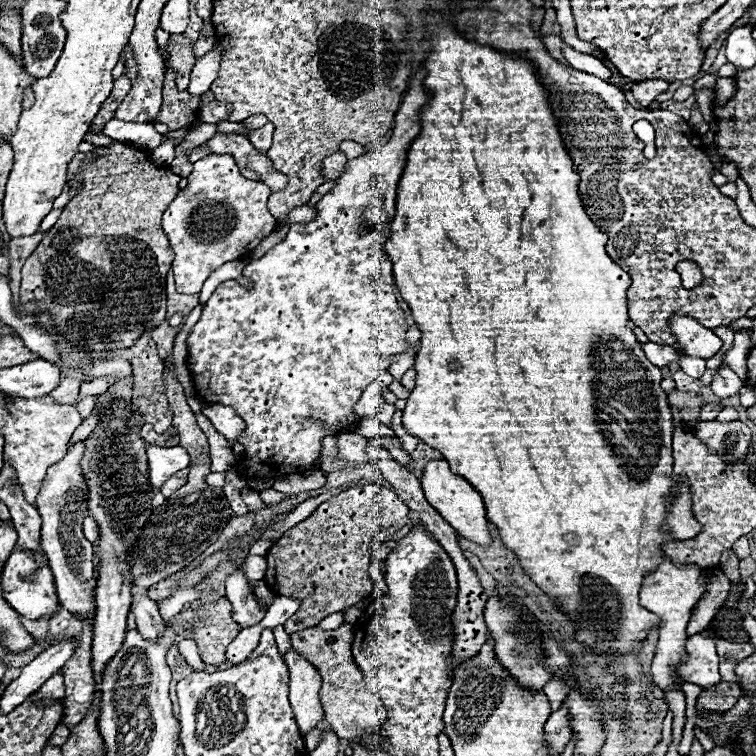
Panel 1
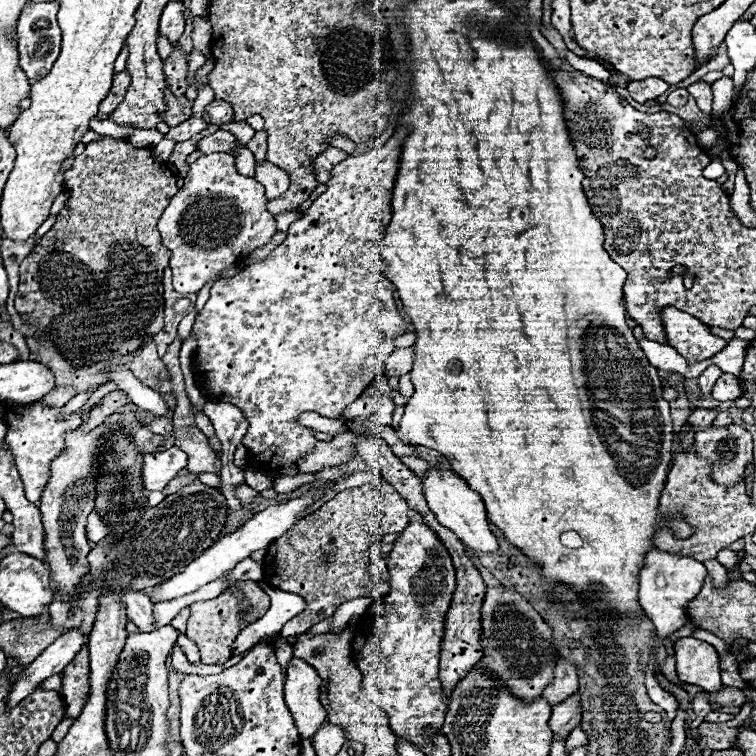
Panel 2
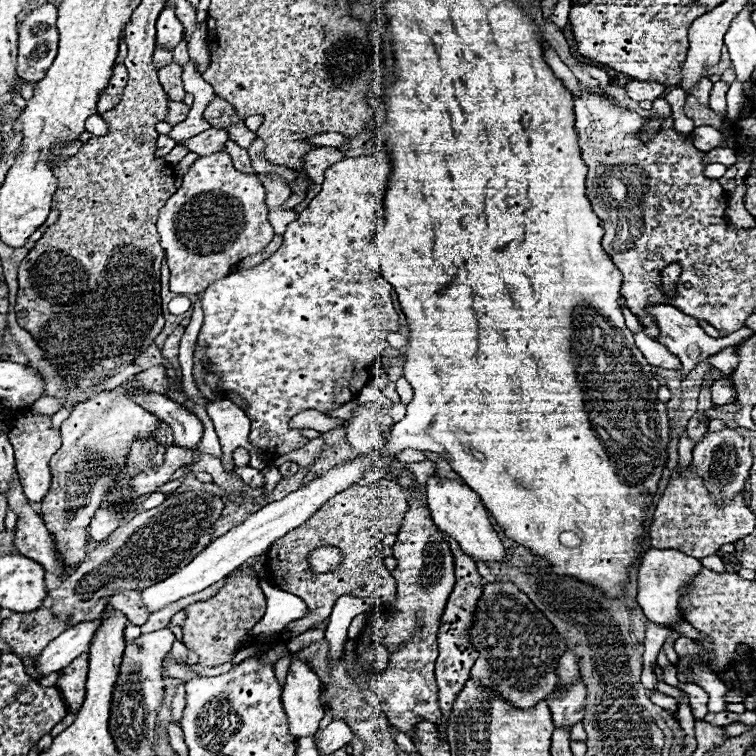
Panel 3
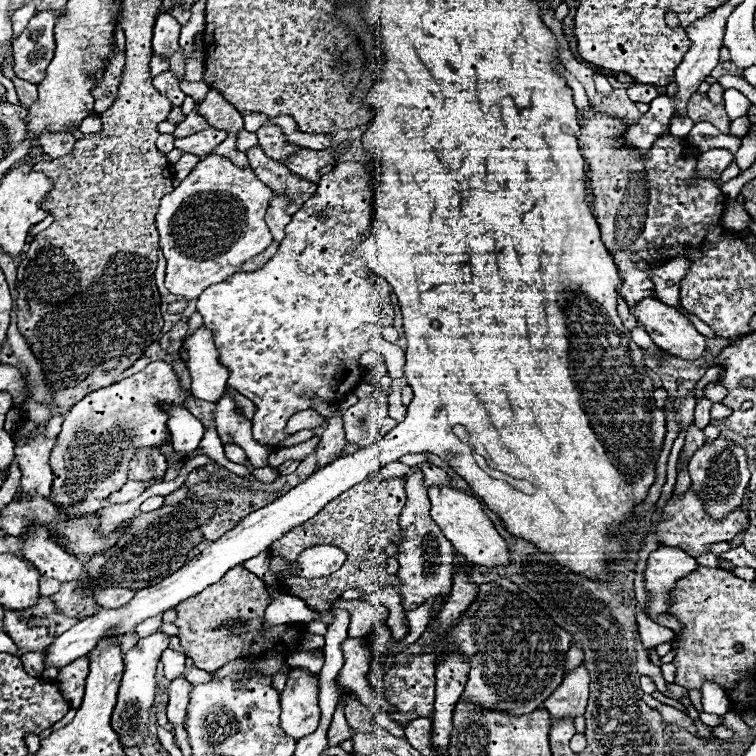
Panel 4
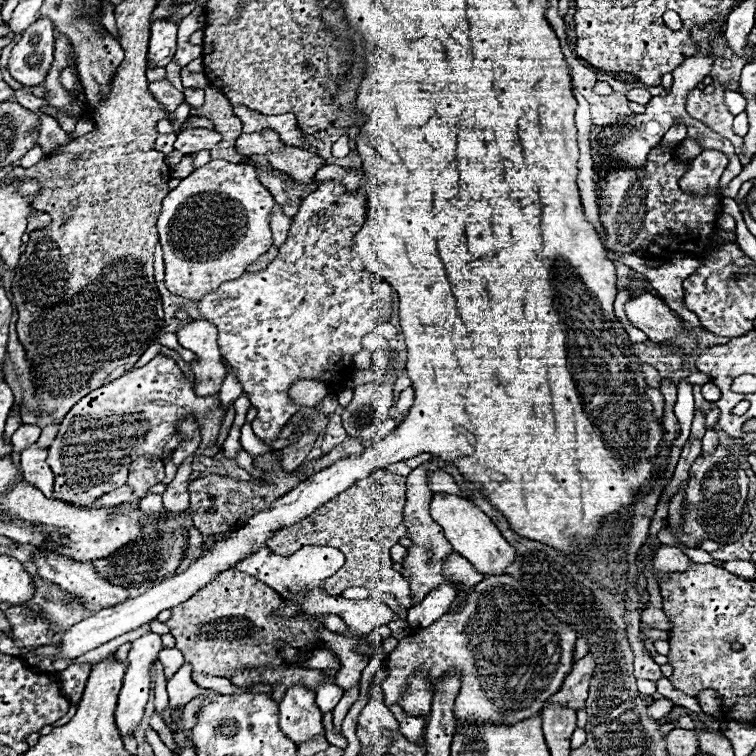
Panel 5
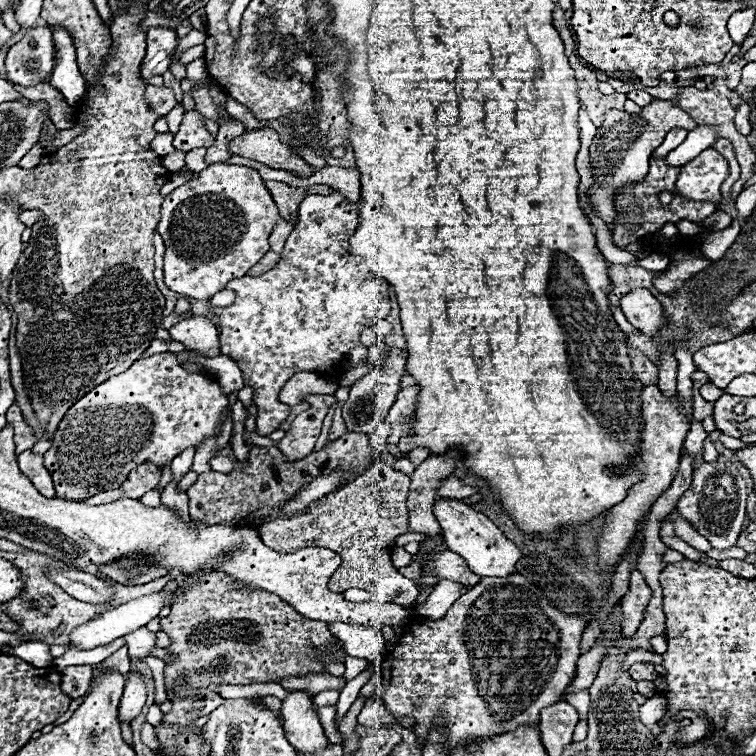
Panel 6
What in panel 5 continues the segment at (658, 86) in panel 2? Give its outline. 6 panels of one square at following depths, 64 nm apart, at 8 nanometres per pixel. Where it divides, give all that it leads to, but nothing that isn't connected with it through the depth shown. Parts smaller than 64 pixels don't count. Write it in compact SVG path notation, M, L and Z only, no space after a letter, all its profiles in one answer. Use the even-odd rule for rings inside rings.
M634 88L634 90L626 92L626 96L628 96L630 102L638 102L638 104L648 104L648 100L652 98L652 94L644 88Z

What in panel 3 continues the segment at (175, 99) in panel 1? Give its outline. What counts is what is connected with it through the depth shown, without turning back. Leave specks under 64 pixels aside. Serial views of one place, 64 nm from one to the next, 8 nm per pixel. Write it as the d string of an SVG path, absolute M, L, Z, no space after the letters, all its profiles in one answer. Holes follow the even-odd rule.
M170 100L168 108L170 108L170 112L166 116L166 122L170 122L170 124L178 124L188 116L188 106L186 104L178 104L178 102Z

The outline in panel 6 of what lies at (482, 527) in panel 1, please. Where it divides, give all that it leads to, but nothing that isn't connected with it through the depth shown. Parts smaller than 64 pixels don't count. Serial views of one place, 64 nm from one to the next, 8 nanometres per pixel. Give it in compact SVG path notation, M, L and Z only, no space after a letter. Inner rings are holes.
M438 500L434 504L434 516L442 526L442 536L448 546L448 550L456 552L476 576L492 576L492 578L508 578L516 570L516 562L522 558L522 550L508 540L502 530L498 530L488 516L472 510L468 504L462 504L460 500Z

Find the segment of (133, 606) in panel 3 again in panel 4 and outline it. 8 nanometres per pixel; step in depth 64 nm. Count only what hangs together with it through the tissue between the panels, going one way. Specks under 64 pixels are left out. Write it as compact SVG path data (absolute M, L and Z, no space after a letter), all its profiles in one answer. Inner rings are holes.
M94 586L92 592L94 592L94 602L100 604L102 608L122 608L134 596L132 590L112 588L112 586L108 586L108 588Z

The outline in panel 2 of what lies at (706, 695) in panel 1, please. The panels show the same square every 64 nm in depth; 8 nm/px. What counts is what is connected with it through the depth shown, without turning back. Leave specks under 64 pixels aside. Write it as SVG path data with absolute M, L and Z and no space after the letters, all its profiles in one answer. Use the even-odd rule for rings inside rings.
M724 686L724 690L718 692L718 696L712 694L708 698L710 698L710 702L718 702L720 706L742 706L746 702L746 694L742 690L726 688L726 686Z

